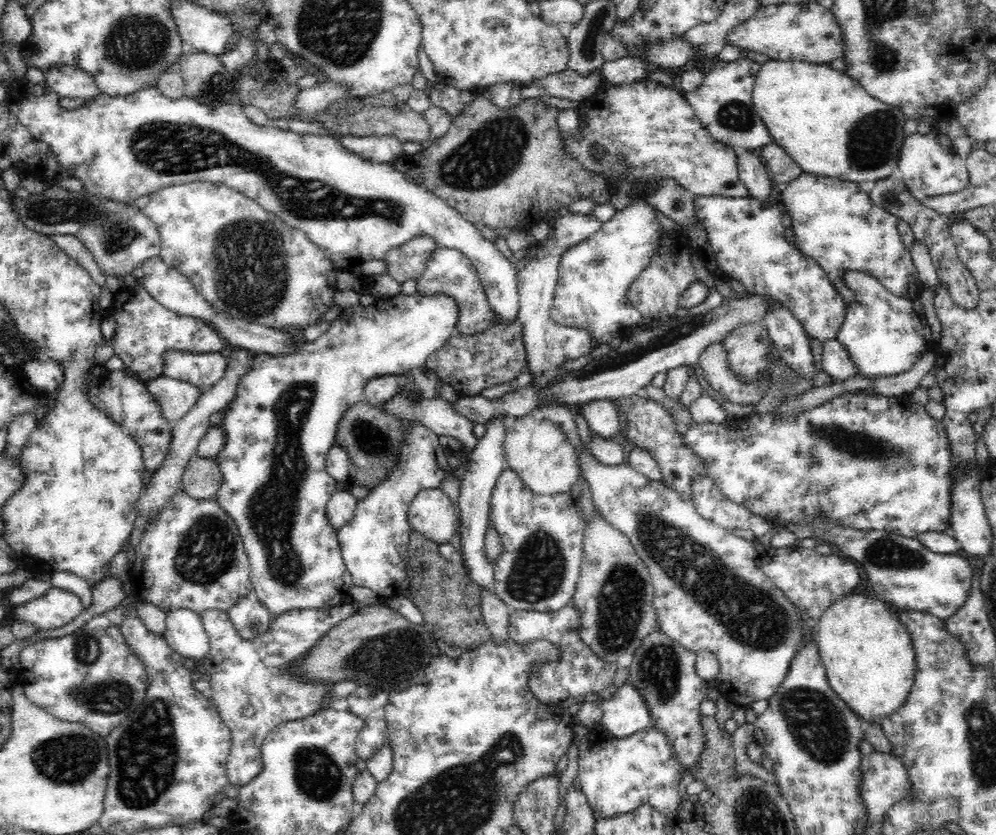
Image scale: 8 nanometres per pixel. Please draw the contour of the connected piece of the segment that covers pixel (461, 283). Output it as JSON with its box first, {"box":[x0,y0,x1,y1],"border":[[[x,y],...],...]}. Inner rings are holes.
{"box":[416,246,496,334],"border":[[[440,246],[436,248],[432,252],[425,270],[418,278],[416,293],[423,295],[446,293],[456,299],[460,316],[459,324],[454,328],[454,334],[460,332],[481,332],[485,327],[496,321],[490,301],[488,301],[487,291],[484,290],[484,285],[480,282],[479,272],[476,271],[470,258],[461,250]]]}

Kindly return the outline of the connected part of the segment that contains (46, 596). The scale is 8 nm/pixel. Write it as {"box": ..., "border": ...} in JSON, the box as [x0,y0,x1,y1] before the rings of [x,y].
{"box":[8,586,82,630],"border":[[[51,586],[38,598],[14,607],[8,622],[27,621],[39,630],[52,630],[73,622],[81,612],[82,602],[76,594]]]}

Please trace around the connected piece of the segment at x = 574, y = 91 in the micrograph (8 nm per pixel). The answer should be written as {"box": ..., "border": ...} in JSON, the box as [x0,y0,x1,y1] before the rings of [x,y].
{"box":[521,69,602,103],"border":[[[566,69],[521,85],[521,95],[524,99],[556,96],[578,103],[598,92],[602,82],[598,70],[588,72],[588,76],[580,76],[575,70]]]}

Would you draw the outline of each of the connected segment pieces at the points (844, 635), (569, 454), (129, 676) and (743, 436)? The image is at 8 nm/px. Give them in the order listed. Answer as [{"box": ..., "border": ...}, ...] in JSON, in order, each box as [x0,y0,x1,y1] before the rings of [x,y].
[{"box":[813,594,916,723],"border":[[[847,594],[836,599],[832,606],[820,616],[817,632],[813,634],[818,653],[826,670],[827,680],[832,690],[842,701],[847,702],[864,723],[878,722],[884,715],[889,715],[906,702],[906,697],[914,686],[916,655],[911,635],[896,612],[886,606],[878,597],[870,594]]]},{"box":[504,413,580,495],"border":[[[536,413],[515,419],[513,424],[505,427],[504,450],[510,469],[516,471],[523,479],[524,485],[536,494],[553,495],[575,489],[580,474],[579,451],[568,441],[567,434],[560,430],[554,420],[544,419]]]},{"box":[20,614,149,737],"border":[[[110,614],[94,616],[68,636],[22,648],[20,686],[36,706],[66,722],[84,723],[104,737],[144,700],[149,686],[143,662],[125,642]]]},{"box":[681,392,980,538],"border":[[[847,392],[835,396],[824,404],[810,408],[802,414],[793,417],[778,417],[774,412],[741,417],[740,420],[726,420],[722,424],[699,423],[693,421],[688,428],[681,433],[681,437],[701,464],[706,468],[707,476],[710,477],[722,491],[724,496],[735,503],[743,503],[748,509],[759,516],[767,517],[772,522],[782,518],[784,524],[792,523],[793,520],[812,519],[816,515],[822,515],[826,519],[838,521],[838,525],[848,525],[857,528],[872,528],[872,530],[895,531],[908,538],[917,538],[920,533],[928,531],[944,532],[951,526],[952,493],[954,482],[959,475],[970,476],[972,472],[980,472],[977,459],[956,460],[951,450],[951,439],[948,438],[947,427],[941,420],[936,420],[927,414],[925,406],[912,400],[910,394],[903,396],[888,397],[887,395],[866,395],[866,393]]]}]

